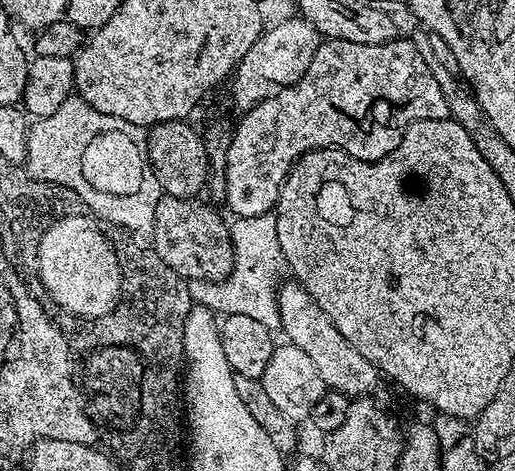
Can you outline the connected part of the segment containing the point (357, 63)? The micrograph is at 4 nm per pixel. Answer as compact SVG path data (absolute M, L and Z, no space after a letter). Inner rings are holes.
M396 39L384 45L366 45L365 43L349 43L348 41L324 40L320 44L319 50L313 55L313 63L305 71L305 75L296 85L288 85L280 88L274 95L267 97L264 101L259 101L252 109L246 110L239 121L239 126L231 133L229 143L229 155L227 156L227 170L225 179L227 180L227 192L225 194L225 205L232 209L234 216L261 216L272 212L279 202L279 192L285 183L285 179L291 174L291 168L300 157L313 149L340 149L343 153L348 153L350 157L356 157L362 161L379 161L385 155L389 155L401 143L405 131L413 123L418 121L428 121L429 119L448 119L445 97L441 93L441 87L437 85L437 80L433 77L430 67L421 59L421 52L418 51L411 39Z

